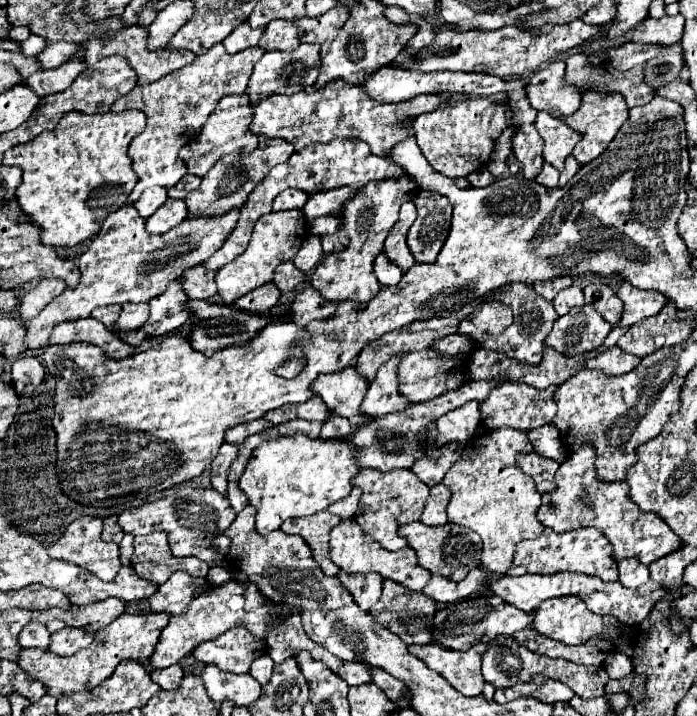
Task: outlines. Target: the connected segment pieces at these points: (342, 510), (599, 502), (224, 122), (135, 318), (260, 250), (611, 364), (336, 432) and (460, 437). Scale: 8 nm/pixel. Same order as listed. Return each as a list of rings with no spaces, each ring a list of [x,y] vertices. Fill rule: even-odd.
[[[352,491],[350,497],[346,497],[346,500],[339,500],[330,505],[328,511],[334,513],[334,515],[338,515],[338,517],[342,517],[342,519],[350,519],[350,517],[354,517],[357,511],[358,499],[360,499],[360,493]]]
[[[586,441],[560,465],[554,477],[556,489],[542,493],[542,505],[536,513],[538,521],[556,533],[578,527],[596,527],[612,543],[612,557],[616,561],[636,557],[644,565],[650,565],[652,561],[668,555],[670,549],[678,549],[680,541],[676,541],[672,529],[668,529],[668,525],[656,513],[644,513],[634,505],[634,501],[628,499],[628,485],[624,485],[624,481],[606,483],[598,479],[594,461],[596,449],[590,441]],[[582,495],[586,495],[586,499],[582,499]]]
[[[228,95],[222,97],[216,109],[210,113],[206,125],[200,131],[196,141],[188,141],[180,149],[180,159],[186,163],[188,173],[196,177],[204,177],[212,165],[216,165],[226,155],[248,155],[258,145],[258,137],[248,131],[248,121],[252,113],[248,113],[248,95]]]
[[[128,303],[128,305],[122,305],[122,313],[120,313],[118,321],[114,323],[114,327],[128,333],[128,331],[140,329],[146,323],[146,319],[148,319],[148,305]]]
[[[288,209],[288,211],[278,211],[278,213],[272,211],[260,217],[260,221],[256,221],[254,225],[246,251],[216,271],[216,285],[218,285],[218,295],[222,303],[232,305],[232,301],[236,301],[238,297],[272,281],[272,273],[276,265],[280,265],[280,261],[284,259],[292,259],[306,237],[308,237],[308,221],[300,209]]]
[[[612,347],[612,349],[588,359],[586,367],[588,369],[598,369],[598,371],[602,371],[608,377],[616,377],[616,375],[624,375],[624,373],[632,371],[638,363],[640,363],[640,357],[628,355],[622,349]]]
[[[330,415],[320,429],[320,437],[348,437],[350,431],[352,431],[352,427],[348,425],[348,419]]]
[[[472,401],[468,405],[462,405],[460,409],[454,409],[446,415],[442,415],[438,421],[438,447],[444,447],[448,443],[468,443],[472,437],[472,431],[480,425],[480,403]]]

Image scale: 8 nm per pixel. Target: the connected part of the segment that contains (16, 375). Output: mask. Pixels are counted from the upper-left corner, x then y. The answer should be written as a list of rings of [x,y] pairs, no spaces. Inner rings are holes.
[[[20,357],[12,365],[12,381],[18,395],[34,393],[34,389],[44,381],[45,367],[36,357]]]

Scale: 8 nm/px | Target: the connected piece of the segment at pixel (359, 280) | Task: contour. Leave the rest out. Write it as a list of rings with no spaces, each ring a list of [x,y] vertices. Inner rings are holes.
[[[410,175],[404,177],[390,177],[390,179],[380,179],[380,181],[368,181],[364,189],[346,201],[344,211],[342,211],[342,227],[348,233],[348,247],[342,253],[330,253],[324,255],[320,265],[310,277],[312,287],[328,301],[340,301],[340,299],[352,299],[352,301],[368,301],[372,299],[380,283],[376,281],[376,275],[372,273],[372,261],[384,247],[384,239],[392,225],[398,221],[398,209],[404,201],[412,201],[418,193],[416,179]]]

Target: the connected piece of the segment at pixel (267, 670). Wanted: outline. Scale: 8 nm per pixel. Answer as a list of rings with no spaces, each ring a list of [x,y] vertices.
[[[268,653],[264,657],[258,657],[252,667],[250,667],[250,675],[260,683],[260,685],[266,685],[270,681],[270,675],[272,675],[272,667],[274,667],[274,661],[272,657],[268,657]]]

